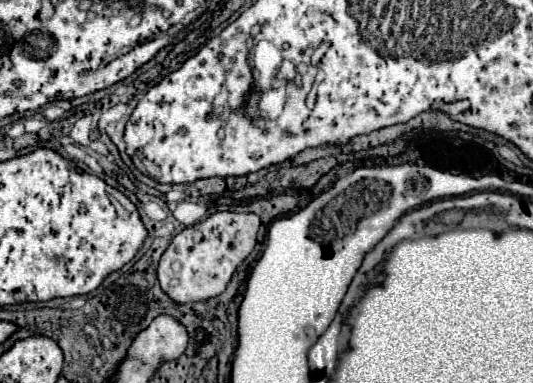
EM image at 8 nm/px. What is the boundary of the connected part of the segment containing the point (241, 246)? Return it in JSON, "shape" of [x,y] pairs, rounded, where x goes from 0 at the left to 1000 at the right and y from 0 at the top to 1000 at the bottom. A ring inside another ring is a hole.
{"shape":[[[402,556],[383,582],[338,603],[296,692],[296,734],[330,791],[364,791],[409,775],[435,728],[443,697],[473,661],[488,572],[477,556]]]}

